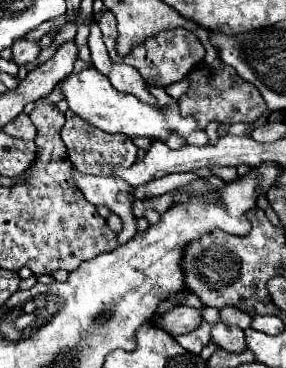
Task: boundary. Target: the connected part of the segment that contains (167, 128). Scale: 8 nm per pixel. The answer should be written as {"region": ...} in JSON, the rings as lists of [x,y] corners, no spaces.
{"region":[[[87,68],[81,70],[79,74],[73,72],[69,74],[63,82],[59,82],[59,88],[69,104],[69,110],[83,118],[85,122],[93,124],[95,128],[115,134],[127,134],[127,136],[147,136],[147,138],[165,138],[171,130],[189,136],[191,132],[197,130],[197,122],[193,118],[183,118],[177,112],[177,102],[171,104],[167,110],[157,110],[157,108],[149,108],[149,104],[141,104],[141,100],[137,100],[135,96],[117,92],[109,78],[99,74],[95,68]]]}

